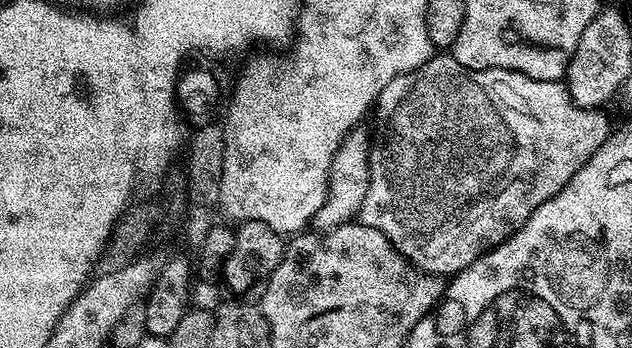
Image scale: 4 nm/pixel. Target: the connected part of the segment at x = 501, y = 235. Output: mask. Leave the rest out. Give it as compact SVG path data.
M436 54L433 55L431 60L426 61L421 68L415 68L413 72L407 72L405 76L394 78L394 82L390 82L390 86L386 86L384 93L384 100L378 98L374 105L380 117L375 119L374 122L380 126L380 144L370 144L376 152L372 149L368 150L368 170L369 178L368 183L372 185L372 192L366 190L366 198L362 198L362 206L358 213L359 223L370 226L374 230L378 230L382 234L386 234L386 238L396 248L397 252L404 257L405 260L411 262L421 272L439 276L441 278L451 278L457 272L462 271L466 266L470 266L478 257L484 255L486 252L492 251L498 244L504 243L512 235L515 234L520 227L530 218L530 214L534 214L534 210L538 210L538 206L542 206L542 202L546 202L550 198L554 198L554 194L558 194L558 190L562 190L566 186L566 182L570 182L570 178L574 178L574 174L578 174L578 170L582 170L582 166L587 160L596 153L599 148L607 142L610 135L610 127L608 128L608 120L603 116L603 111L600 108L577 108L573 103L571 97L568 95L568 89L563 83L555 80L535 80L521 72L511 72L505 68L456 68L456 60L450 54Z

